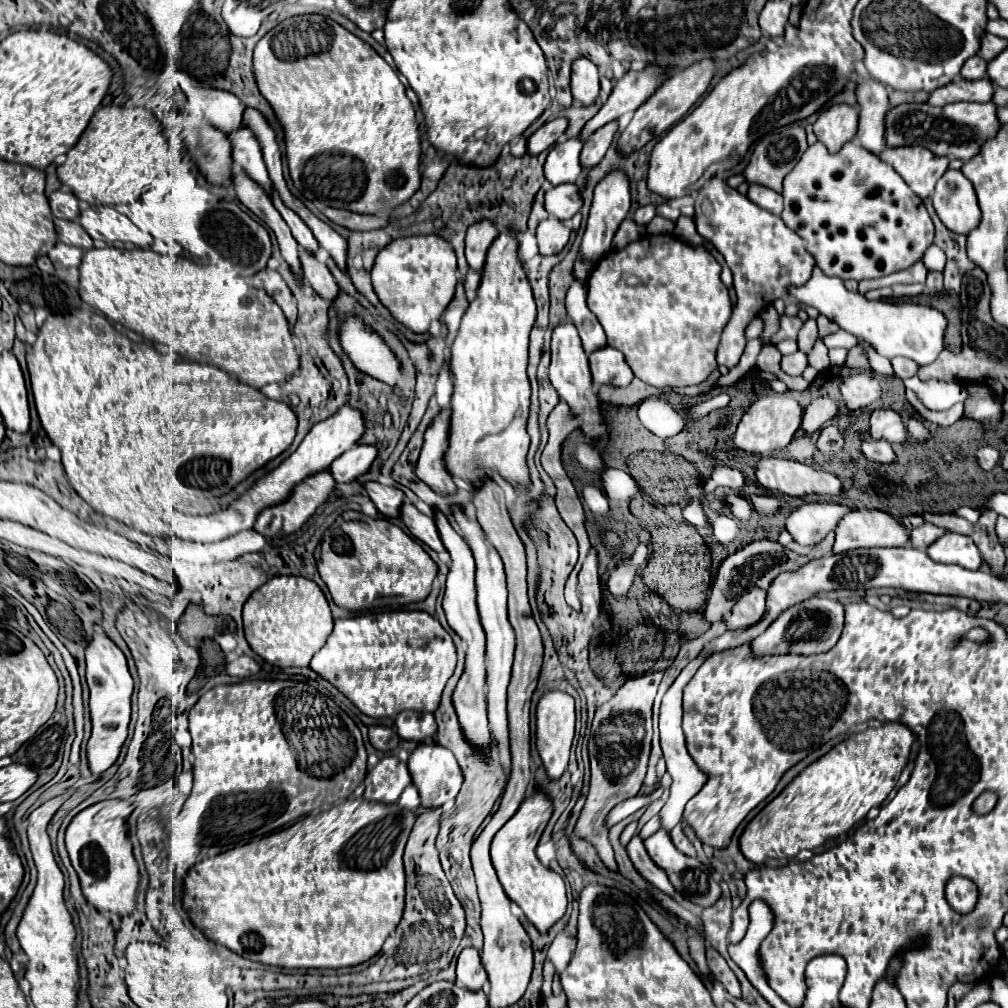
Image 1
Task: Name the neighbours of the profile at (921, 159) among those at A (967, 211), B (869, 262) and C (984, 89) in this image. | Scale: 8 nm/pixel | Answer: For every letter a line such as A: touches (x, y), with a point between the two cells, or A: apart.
A: touches (937, 181)
B: touches (899, 176)
C: apart

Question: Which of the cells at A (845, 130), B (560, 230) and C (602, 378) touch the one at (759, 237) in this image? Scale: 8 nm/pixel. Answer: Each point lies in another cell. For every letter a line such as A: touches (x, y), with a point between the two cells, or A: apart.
A: apart
B: apart
C: apart

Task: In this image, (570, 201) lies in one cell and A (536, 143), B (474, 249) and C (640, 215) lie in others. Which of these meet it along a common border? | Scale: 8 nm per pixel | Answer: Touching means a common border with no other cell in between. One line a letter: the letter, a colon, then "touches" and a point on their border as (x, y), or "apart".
A: apart
B: apart
C: apart

